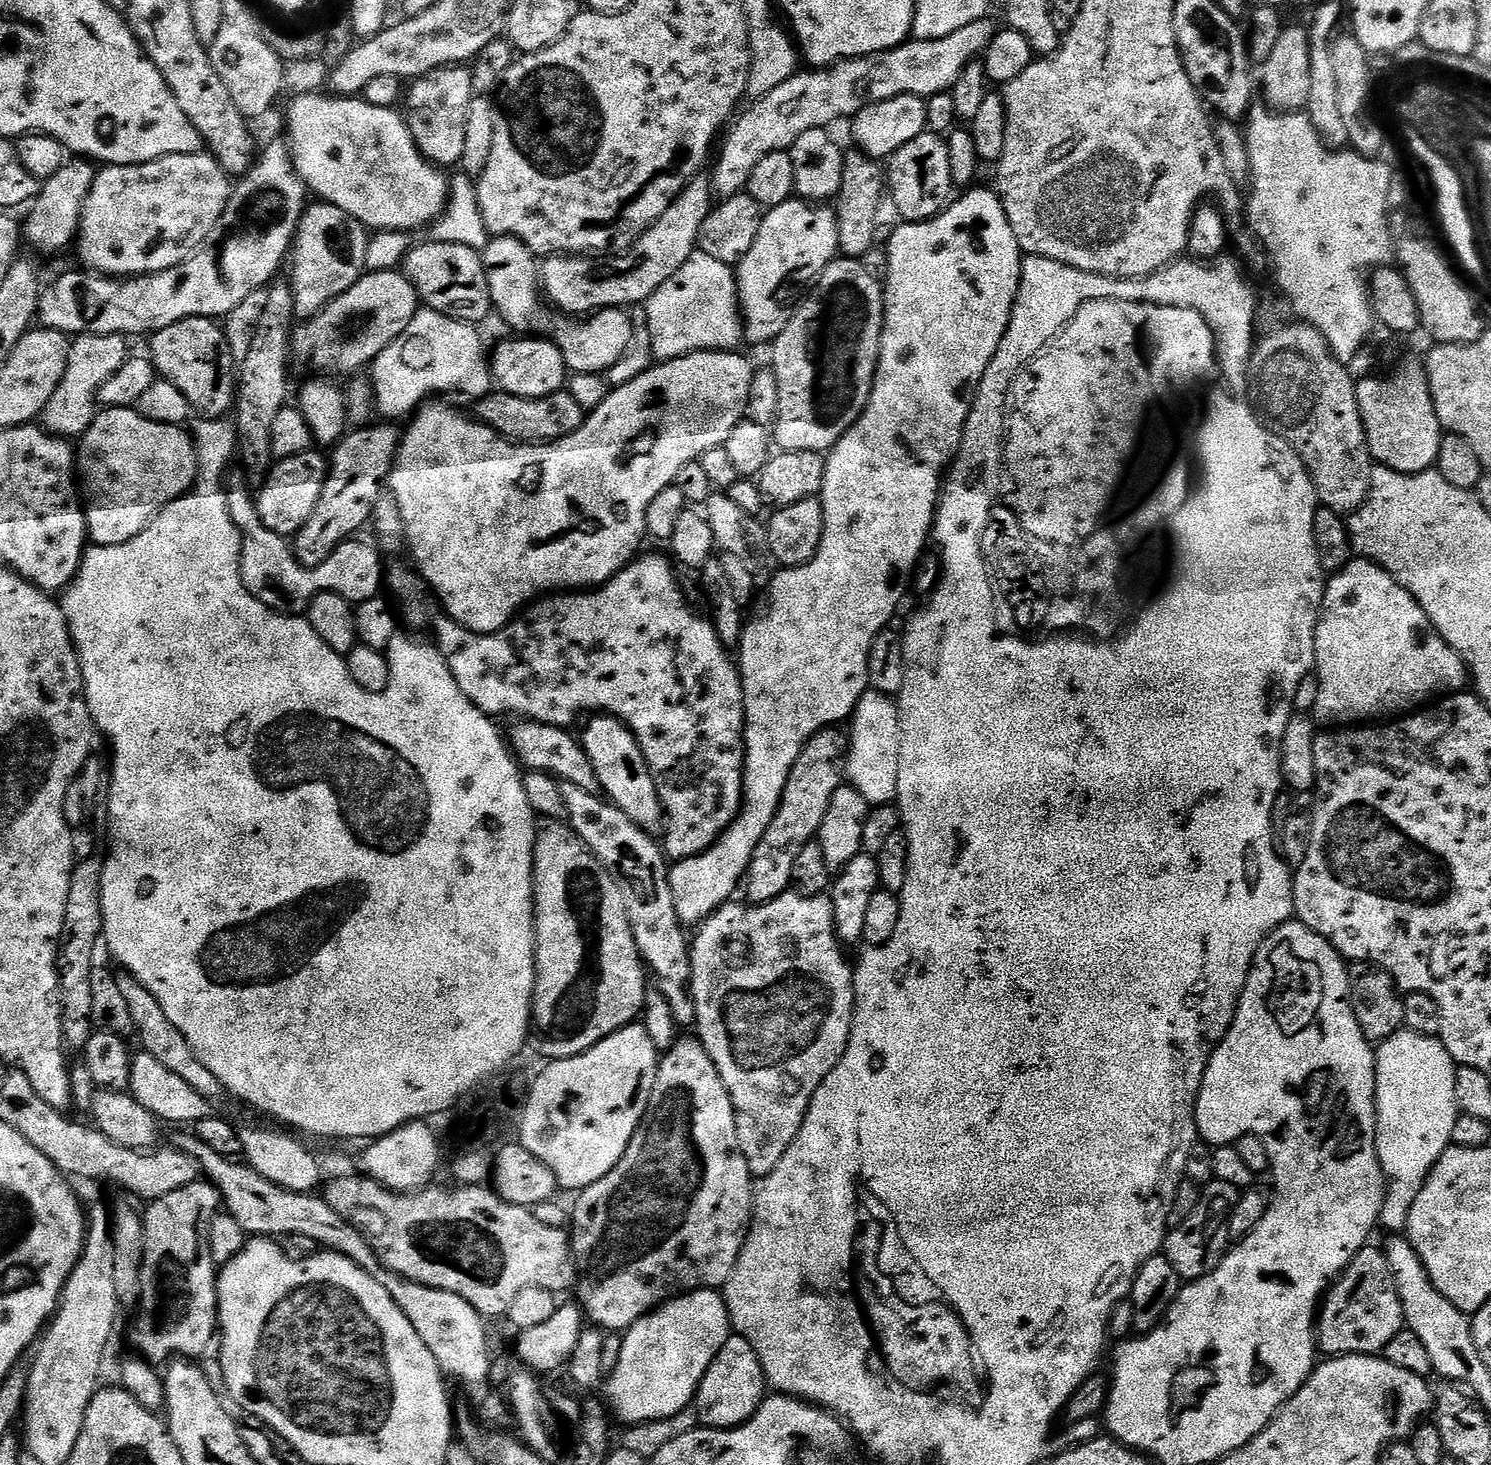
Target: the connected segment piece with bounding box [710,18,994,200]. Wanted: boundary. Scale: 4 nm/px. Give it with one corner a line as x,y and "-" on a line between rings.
985,18
970,22
970,26
962,26
962,30
954,30
954,34
937,40
912,38
897,48
873,56
841,60
831,68
797,71
795,76
786,78
782,86
770,90
766,98
748,106
752,108
745,107
735,117
715,157
716,169
710,175
713,193
720,200
725,200
745,191
754,166
758,166
766,154
791,150
794,142
798,142
798,137
806,134
806,130
828,128
835,120
855,118
863,108
869,108
872,104
912,96
927,98
951,90
968,63
983,57
990,46
994,35
990,21

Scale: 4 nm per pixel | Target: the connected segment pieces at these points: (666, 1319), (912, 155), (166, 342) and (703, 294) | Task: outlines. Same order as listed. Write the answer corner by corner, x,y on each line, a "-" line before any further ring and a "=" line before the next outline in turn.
699,1288
696,1292
685,1292
683,1296
675,1297
666,1304
661,1304
648,1315
638,1321
633,1328
623,1333
622,1354
619,1355
617,1368
607,1377
606,1388
608,1386
608,1400
612,1403
612,1408
616,1411
616,1416
624,1424
652,1424
655,1420
668,1420
671,1416
676,1416
684,1407
691,1405
696,1399
696,1392
699,1384
703,1380
703,1376
707,1372
707,1368
714,1362
715,1356
722,1349
723,1344
729,1336
733,1335
734,1329
732,1319
728,1317
728,1307
724,1301
723,1295
715,1288
=
927,130
918,134
918,138
910,138
910,142
887,161
886,188
890,193
890,204
892,200
893,206
900,211
901,221
923,222
939,216
954,196
947,139
=
199,316
198,318
186,318
182,322
174,322
174,326
166,326
166,330
158,330
152,333
150,339
147,341
148,349
146,349
147,355
150,357
153,366
156,367
157,377
169,380
177,390
186,398
189,409
193,413
199,414
204,418
224,418
233,411
234,405
236,403
236,390
238,387
238,376
234,371
234,360
232,364
232,348
228,345
228,340
224,337
224,332
219,328
217,321
215,319
209,318
207,316
=
695,251
692,257
646,301
652,355
657,361
676,360
690,352
727,352
742,344
742,317
740,298
736,294
736,274
729,265
710,258
710,254

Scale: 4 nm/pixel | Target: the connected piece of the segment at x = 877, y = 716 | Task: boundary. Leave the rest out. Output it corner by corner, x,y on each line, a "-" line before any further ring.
875,690
865,692
850,717
850,743
846,753
846,780
857,788
872,806
888,806
898,790
898,758
900,757
900,710
891,695

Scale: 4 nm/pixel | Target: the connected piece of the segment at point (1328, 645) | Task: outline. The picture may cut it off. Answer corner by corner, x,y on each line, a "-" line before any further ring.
1363,558
1353,559
1351,564
1348,564
1340,572
1335,573
1327,581
1324,589
1324,601
1320,607
1320,621
1316,624
1314,646
1316,647
1316,666
1314,673
1317,679
1320,680
1314,716
1324,726
1360,726
1365,722
1380,722
1385,718
1400,718
1405,714
1415,713
1421,706
1427,705
1431,701
1428,700
1431,696
1437,695
1436,697
1439,697
1441,694
1455,694
1461,691
1470,680
1468,668
1464,665
1464,659
1436,633
1435,628
1432,627
1430,618
1424,613
1422,606
1418,606
1415,598
1386,569
1379,568
1371,560

